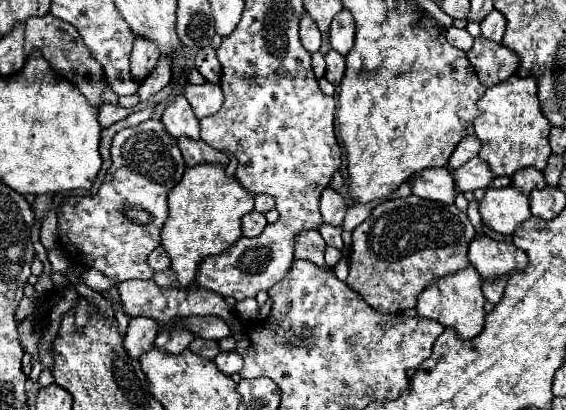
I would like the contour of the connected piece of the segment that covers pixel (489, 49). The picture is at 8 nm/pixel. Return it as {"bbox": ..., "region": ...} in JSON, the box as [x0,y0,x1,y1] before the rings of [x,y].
{"bbox":[467,36,519,88],"region":[[[483,36],[475,38],[475,44],[467,52],[467,58],[473,64],[479,82],[487,88],[505,82],[519,68],[519,58],[513,50]]]}

